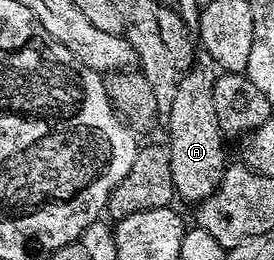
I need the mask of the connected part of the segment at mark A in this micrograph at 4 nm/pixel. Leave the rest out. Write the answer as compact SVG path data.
M199 45L190 69L176 85L174 100L166 116L168 139L166 145L171 162L176 194L193 204L199 204L218 189L228 159L224 154L224 135L220 131L214 105L214 84L220 73L210 52Z

